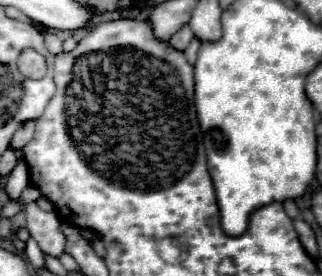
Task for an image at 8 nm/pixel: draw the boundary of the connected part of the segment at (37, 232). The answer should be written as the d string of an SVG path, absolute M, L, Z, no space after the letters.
M30 203L26 207L26 221L30 237L40 245L40 249L52 257L58 257L64 253L66 237L60 229L60 219L54 211L42 211L36 203Z

